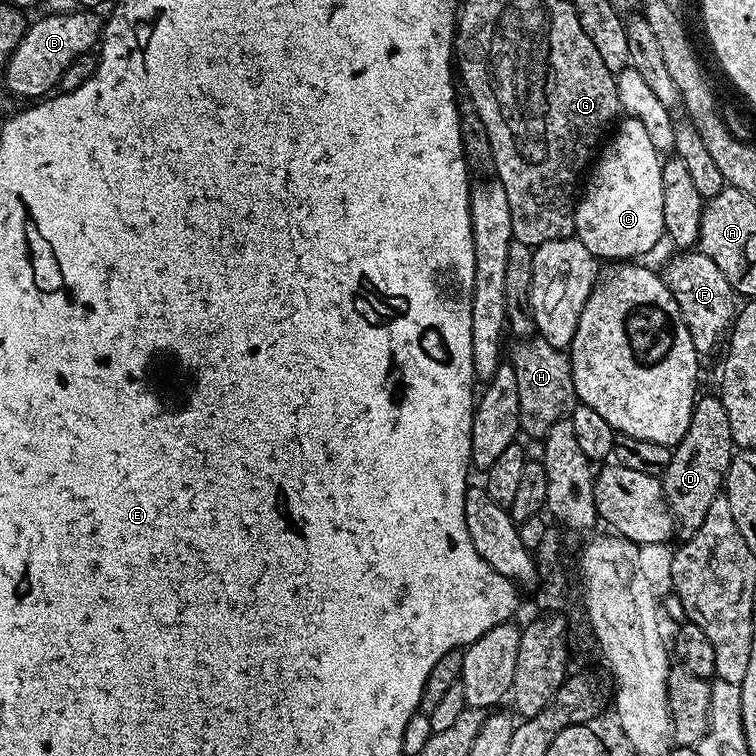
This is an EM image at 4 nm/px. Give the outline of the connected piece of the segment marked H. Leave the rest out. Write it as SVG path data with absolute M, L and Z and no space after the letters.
M524 338L512 348L510 363L518 378L520 431L526 437L542 438L554 422L565 419L577 403L569 353L539 338Z

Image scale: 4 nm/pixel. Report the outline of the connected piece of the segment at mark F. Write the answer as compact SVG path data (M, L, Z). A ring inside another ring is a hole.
M680 250L664 265L662 275L664 285L674 294L674 302L678 302L678 310L682 310L686 330L690 330L697 353L712 352L719 344L721 347L738 311L738 297L730 282L726 282L726 274L722 274L706 254L698 250Z

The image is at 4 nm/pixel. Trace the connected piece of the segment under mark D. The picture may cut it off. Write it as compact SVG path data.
M701 395L692 407L686 434L672 448L670 466L666 466L662 477L664 497L681 537L691 537L702 526L706 510L710 510L710 502L721 495L724 475L728 473L733 455L734 445L730 434L730 418L726 418L726 406L722 406L719 395Z

